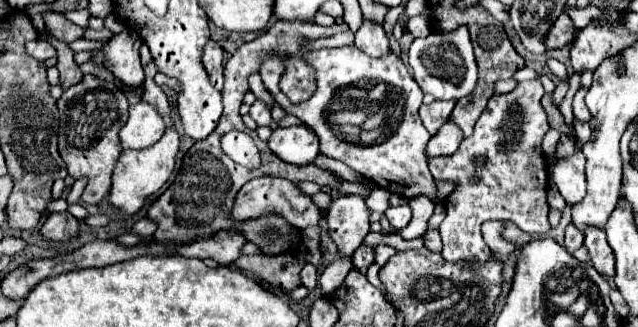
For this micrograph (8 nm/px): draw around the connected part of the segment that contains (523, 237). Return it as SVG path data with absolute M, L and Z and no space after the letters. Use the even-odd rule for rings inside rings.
M505 222L505 230L503 231L503 237L514 244L517 244L516 247L519 248L532 239L530 234L523 232L512 222Z

